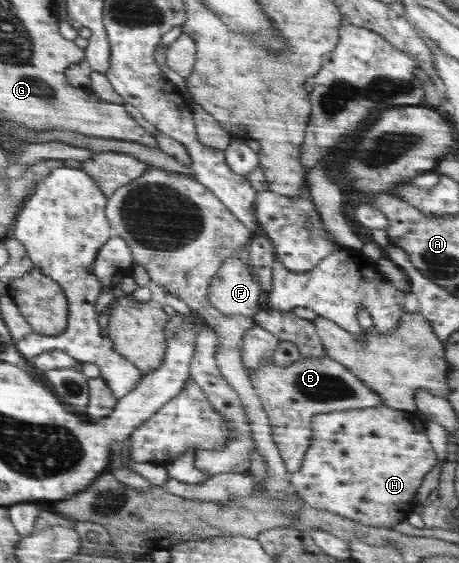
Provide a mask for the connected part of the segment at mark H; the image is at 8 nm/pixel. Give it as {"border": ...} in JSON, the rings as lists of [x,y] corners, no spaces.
{"border":[[[383,404],[380,407],[324,412],[323,416],[319,416],[319,420],[315,420],[315,444],[310,444],[311,452],[306,452],[302,467],[297,472],[290,472],[289,479],[292,490],[311,508],[317,508],[317,510],[323,510],[323,512],[337,513],[337,516],[343,516],[343,518],[347,518],[351,522],[357,522],[361,526],[367,526],[367,528],[393,528],[393,526],[403,523],[411,514],[416,513],[413,502],[415,495],[418,494],[418,488],[425,482],[426,475],[438,464],[437,455],[431,447],[426,432],[426,423],[415,412],[389,408],[383,406]]]}

